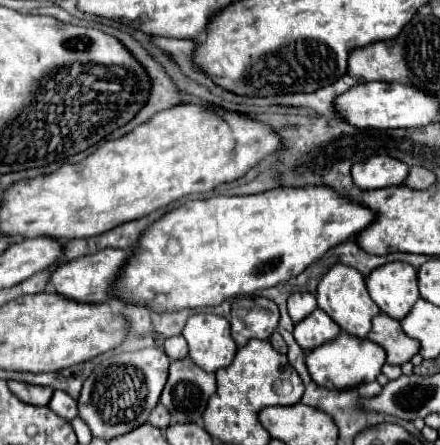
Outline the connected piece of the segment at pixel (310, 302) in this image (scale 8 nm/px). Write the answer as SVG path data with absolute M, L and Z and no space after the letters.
M296 292L288 298L288 314L294 324L304 320L314 310L316 310L316 296L312 292Z

